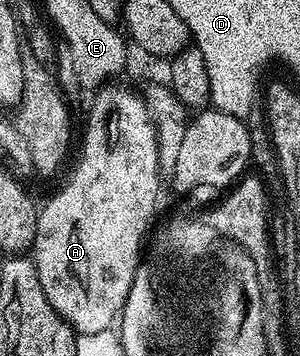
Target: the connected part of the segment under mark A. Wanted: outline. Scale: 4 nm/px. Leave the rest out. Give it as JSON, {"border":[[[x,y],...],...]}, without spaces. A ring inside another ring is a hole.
{"border":[[[108,83],[94,94],[91,101],[91,114],[87,117],[87,134],[83,137],[83,154],[79,157],[79,162],[75,165],[75,170],[71,173],[71,178],[63,185],[60,193],[55,193],[47,201],[47,206],[38,210],[36,219],[36,237],[33,246],[33,260],[35,262],[35,274],[39,276],[41,287],[49,299],[49,303],[61,314],[76,334],[96,333],[112,328],[120,320],[120,314],[123,311],[123,305],[126,297],[129,295],[130,287],[137,280],[135,272],[139,269],[139,252],[144,252],[145,239],[149,230],[152,228],[151,220],[155,217],[155,204],[159,201],[159,173],[161,166],[159,164],[159,136],[155,134],[155,122],[152,118],[150,109],[147,108],[147,102],[142,96],[139,97],[131,89],[126,89],[120,83]]]}

